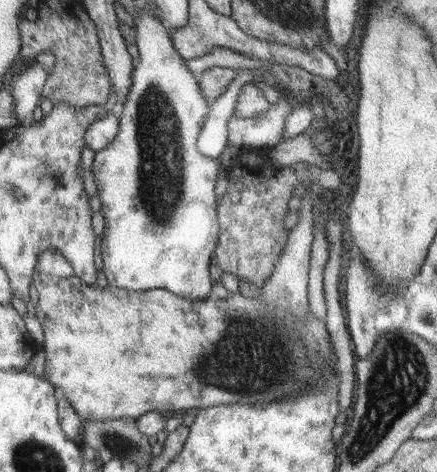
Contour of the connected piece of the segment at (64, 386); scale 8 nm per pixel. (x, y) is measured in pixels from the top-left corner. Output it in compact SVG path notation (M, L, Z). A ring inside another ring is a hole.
M40 272L35 274L35 288L39 293L39 302L36 307L36 316L44 330L44 340L40 349L47 355L45 362L44 379L48 380L57 390L58 395L63 396L71 402L77 414L85 420L111 420L117 418L138 419L145 413L159 411L166 415L183 414L188 408L207 408L217 405L228 405L231 403L243 402L243 404L253 404L253 402L269 402L269 400L279 399L287 395L297 395L303 393L311 378L317 374L323 356L327 358L327 363L331 362L331 350L329 350L329 330L327 324L317 318L311 310L305 314L305 320L289 316L283 308L277 310L267 310L265 302L255 294L252 298L245 298L241 292L231 292L226 299L207 298L181 298L177 294L171 294L168 290L151 289L144 291L125 290L112 284L105 287L100 285L89 285L81 281L77 275L68 278L51 277Z

